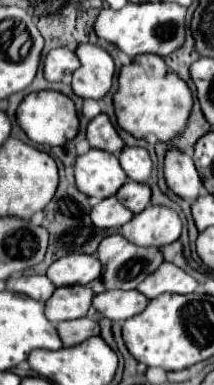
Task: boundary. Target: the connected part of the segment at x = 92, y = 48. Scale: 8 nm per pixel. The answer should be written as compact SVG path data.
M78 45L76 55L80 59L80 67L72 77L72 89L82 99L102 99L114 79L114 59L108 51L98 45Z

